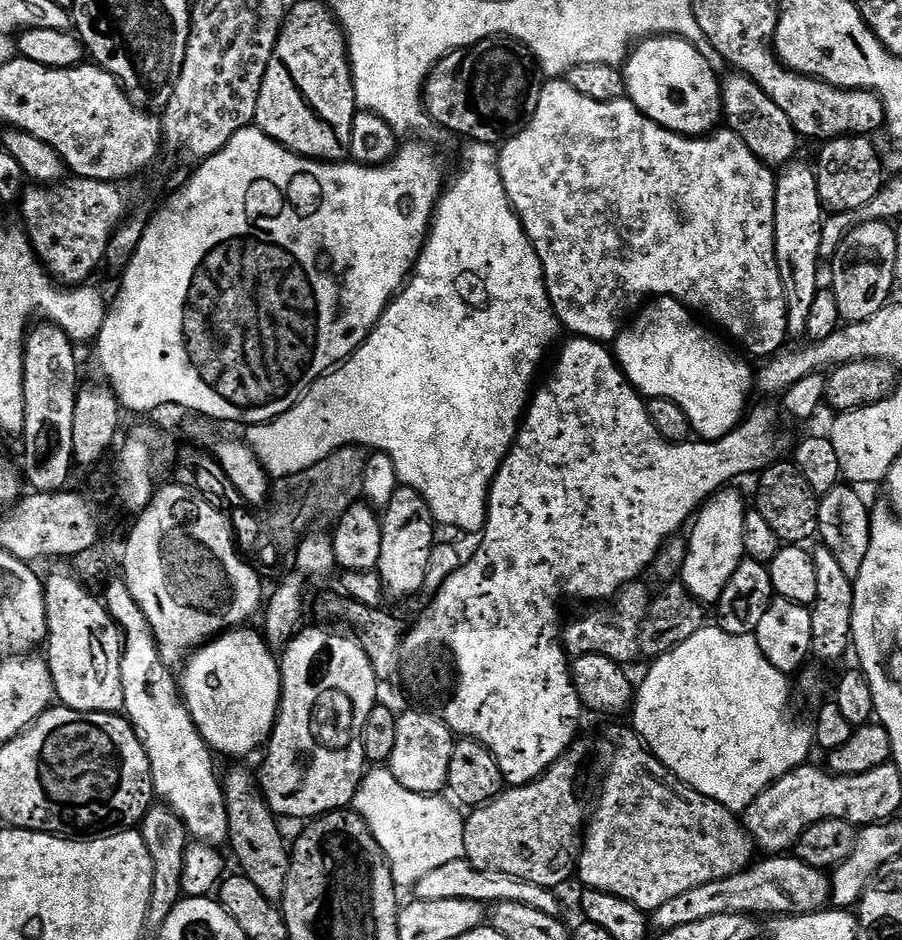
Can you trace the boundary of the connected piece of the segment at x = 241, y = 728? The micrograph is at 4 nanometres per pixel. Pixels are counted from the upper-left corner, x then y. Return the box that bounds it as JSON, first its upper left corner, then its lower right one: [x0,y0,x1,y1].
[182,626,282,756]

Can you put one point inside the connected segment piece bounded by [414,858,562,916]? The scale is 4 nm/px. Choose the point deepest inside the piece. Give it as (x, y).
(460, 880)

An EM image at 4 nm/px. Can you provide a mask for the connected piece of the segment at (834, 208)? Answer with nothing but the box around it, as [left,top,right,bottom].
[814,136,886,214]

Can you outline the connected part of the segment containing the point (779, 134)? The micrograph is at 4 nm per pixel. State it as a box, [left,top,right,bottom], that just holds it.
[720,70,802,170]

